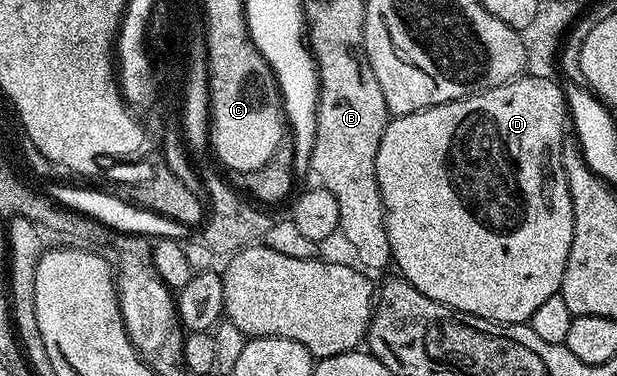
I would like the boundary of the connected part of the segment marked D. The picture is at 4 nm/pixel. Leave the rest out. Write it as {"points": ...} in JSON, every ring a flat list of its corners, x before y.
{"points":[[521,75,493,89,483,89,472,97,447,101,405,117,392,117,384,128,382,143,378,143,376,178,384,204,386,235,390,239,395,268,400,268,397,269,399,276,409,281,422,295,426,295,426,299,434,299,451,309,487,321,497,321,499,325,522,325,532,318,540,304,559,294,574,235,574,211,572,196,566,187,566,171,562,171,562,143,566,136,565,90,555,83,552,79]]}

